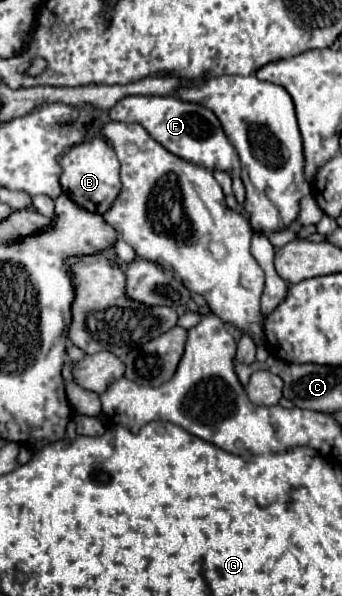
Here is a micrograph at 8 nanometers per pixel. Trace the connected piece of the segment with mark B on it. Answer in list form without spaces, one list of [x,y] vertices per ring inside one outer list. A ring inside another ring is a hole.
[[[100,136],[84,140],[84,142],[72,146],[70,150],[66,150],[66,154],[60,158],[60,168],[62,168],[62,176],[60,176],[62,190],[76,204],[86,208],[88,212],[104,214],[108,210],[108,206],[116,200],[116,196],[118,196],[118,192],[122,188],[122,182],[120,182],[120,162],[116,158],[116,152]]]

